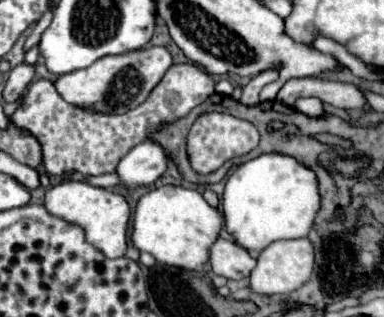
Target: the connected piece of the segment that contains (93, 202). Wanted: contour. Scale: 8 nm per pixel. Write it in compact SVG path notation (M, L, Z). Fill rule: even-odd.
M67 181L61 185L55 185L45 195L45 209L71 225L77 225L85 231L85 241L93 245L97 251L101 251L109 259L123 257L127 251L127 223L129 223L129 205L125 197L101 189L91 187L85 181Z

